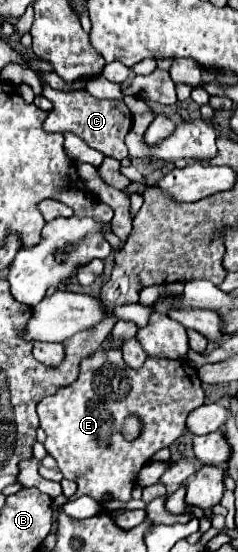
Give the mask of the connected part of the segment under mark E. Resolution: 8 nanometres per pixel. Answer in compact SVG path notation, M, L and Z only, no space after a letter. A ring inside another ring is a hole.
M100 349L92 359L84 359L84 363L80 363L80 379L76 379L76 383L38 403L40 427L48 435L44 447L58 461L64 479L72 479L78 485L78 491L70 497L70 501L76 501L82 495L88 495L98 503L102 503L106 495L110 495L110 499L114 501L130 501L140 469L152 459L158 449L168 447L188 431L186 417L190 415L190 411L204 405L204 399L206 395L202 389L202 381L188 361L148 357L144 367L136 371L124 363L120 351ZM130 415L138 417L142 427L140 435L132 441L124 439L122 435L122 423Z

